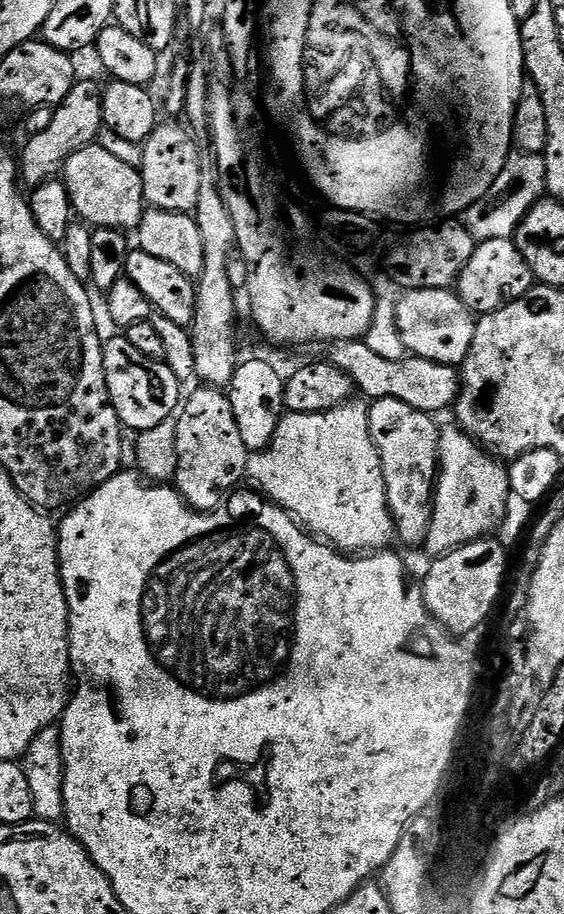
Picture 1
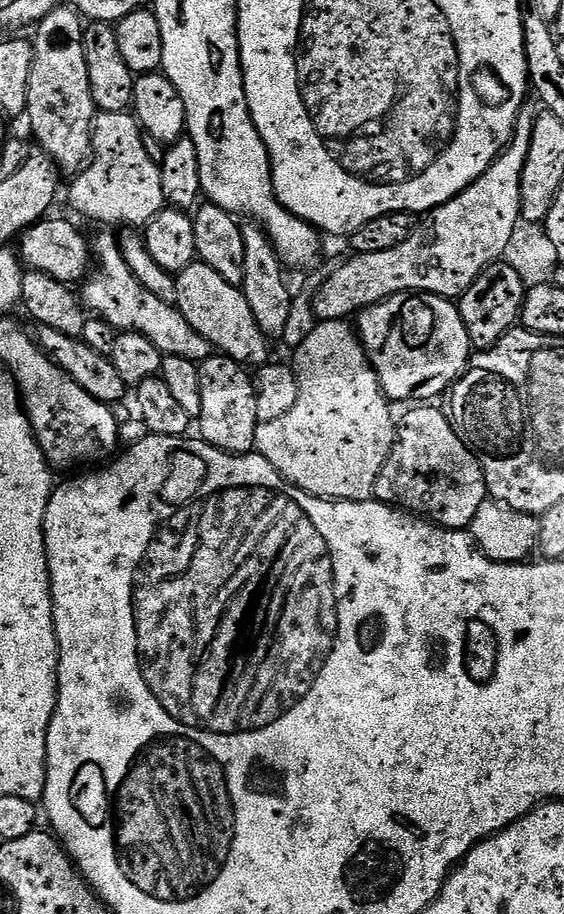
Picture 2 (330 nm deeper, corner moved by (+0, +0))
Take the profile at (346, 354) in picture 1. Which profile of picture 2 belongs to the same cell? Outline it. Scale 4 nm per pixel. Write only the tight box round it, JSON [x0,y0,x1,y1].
[78,230,213,362]

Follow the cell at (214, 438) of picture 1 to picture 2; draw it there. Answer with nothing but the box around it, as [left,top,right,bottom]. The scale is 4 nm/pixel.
[199,354,257,454]

